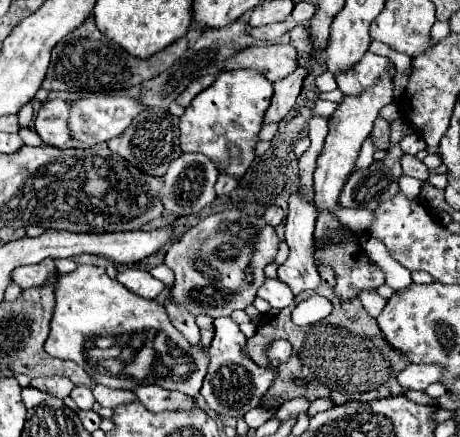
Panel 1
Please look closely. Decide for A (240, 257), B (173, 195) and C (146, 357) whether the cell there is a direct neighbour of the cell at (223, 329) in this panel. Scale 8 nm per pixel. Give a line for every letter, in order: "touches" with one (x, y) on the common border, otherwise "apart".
A: touches (221, 316)
B: apart
C: touches (205, 372)

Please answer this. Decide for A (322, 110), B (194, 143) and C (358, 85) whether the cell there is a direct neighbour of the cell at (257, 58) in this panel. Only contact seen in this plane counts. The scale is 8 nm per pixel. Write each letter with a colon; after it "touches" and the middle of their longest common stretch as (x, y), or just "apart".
A: apart
B: touches (252, 69)
C: apart

